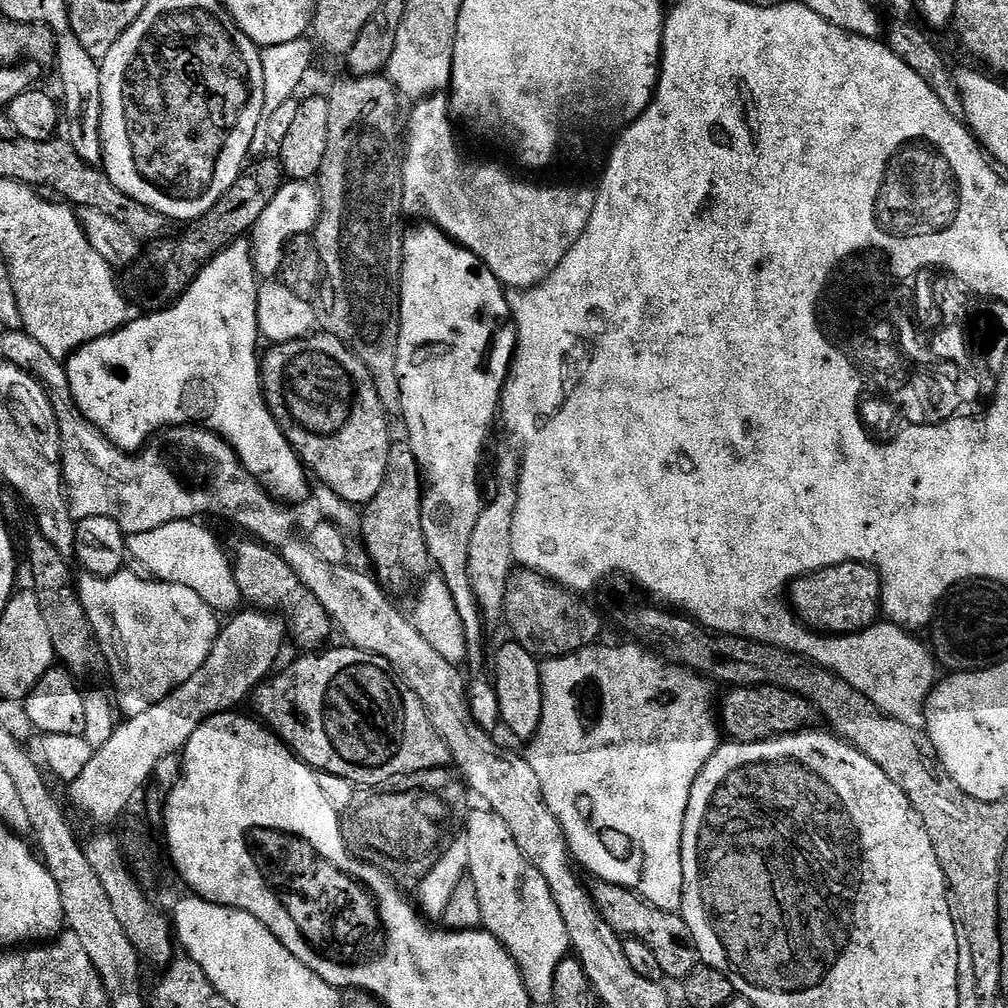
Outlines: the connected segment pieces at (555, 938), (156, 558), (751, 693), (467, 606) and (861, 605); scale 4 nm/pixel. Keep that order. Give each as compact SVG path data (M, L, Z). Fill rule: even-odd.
M491 810L483 811L473 811L466 821L468 876L477 891L483 927L492 936L496 936L508 949L508 953L516 959L516 965L524 973L524 983L528 986L529 996L534 992L536 996L548 996L548 984L554 984L555 971L570 952L566 922L562 922L558 902L554 902L554 894L550 894L546 878L542 878L542 874L538 874L538 870L526 858L526 854L522 854L506 822L502 822L502 818L495 816Z
M179 522L163 524L145 532L145 536L140 540L140 548L148 555L148 568L153 572L149 573L157 581L166 584L181 584L194 590L194 594L198 594L198 598L205 600L217 613L225 614L224 612L228 612L227 614L232 614L239 609L236 607L242 604L242 597L238 590L238 582L229 553L220 549L220 544L210 529L203 528L200 522L193 523L191 526L185 526Z
M757 686L754 688L732 688L718 704L718 720L722 732L729 741L738 744L757 744L777 736L791 736L809 727L808 719L814 709L807 700L796 696L785 688Z
M427 227L416 228L409 236L407 233L403 237L404 281L401 279L398 284L398 378L402 390L402 410L408 427L406 438L412 444L412 453L427 484L420 509L424 515L422 530L428 554L433 565L440 564L438 572L453 594L454 606L464 627L467 663L476 664L484 656L486 621L468 573L468 547L470 534L474 534L482 507L480 463L484 460L484 447L488 444L492 423L498 420L502 408L506 383L505 373L488 372L488 368L507 369L514 360L513 345L500 344L504 340L504 327L510 324L510 300L505 285L473 252L461 248L439 228Z
M855 562L813 572L790 588L790 600L799 619L820 634L855 634L873 627L879 621L876 619L881 619L883 598L881 573Z

